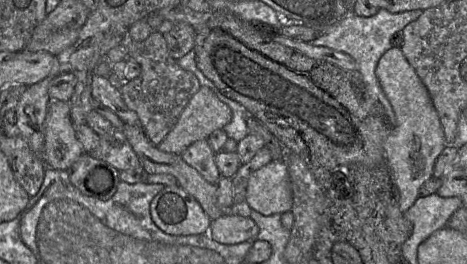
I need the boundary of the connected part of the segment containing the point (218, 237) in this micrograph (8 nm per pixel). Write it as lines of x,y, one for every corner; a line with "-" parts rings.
223,213
217,219
212,220
208,230
209,236
222,244
253,242
258,232
258,226
250,217
230,213

